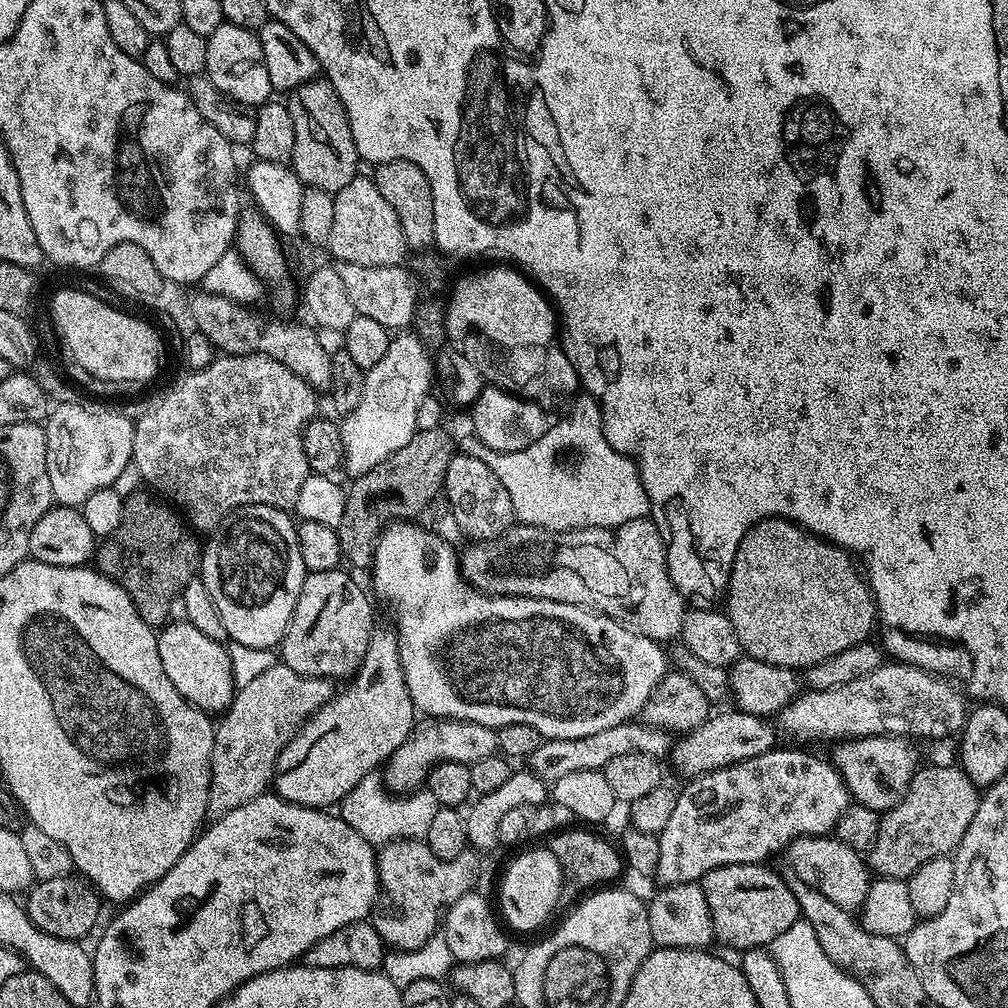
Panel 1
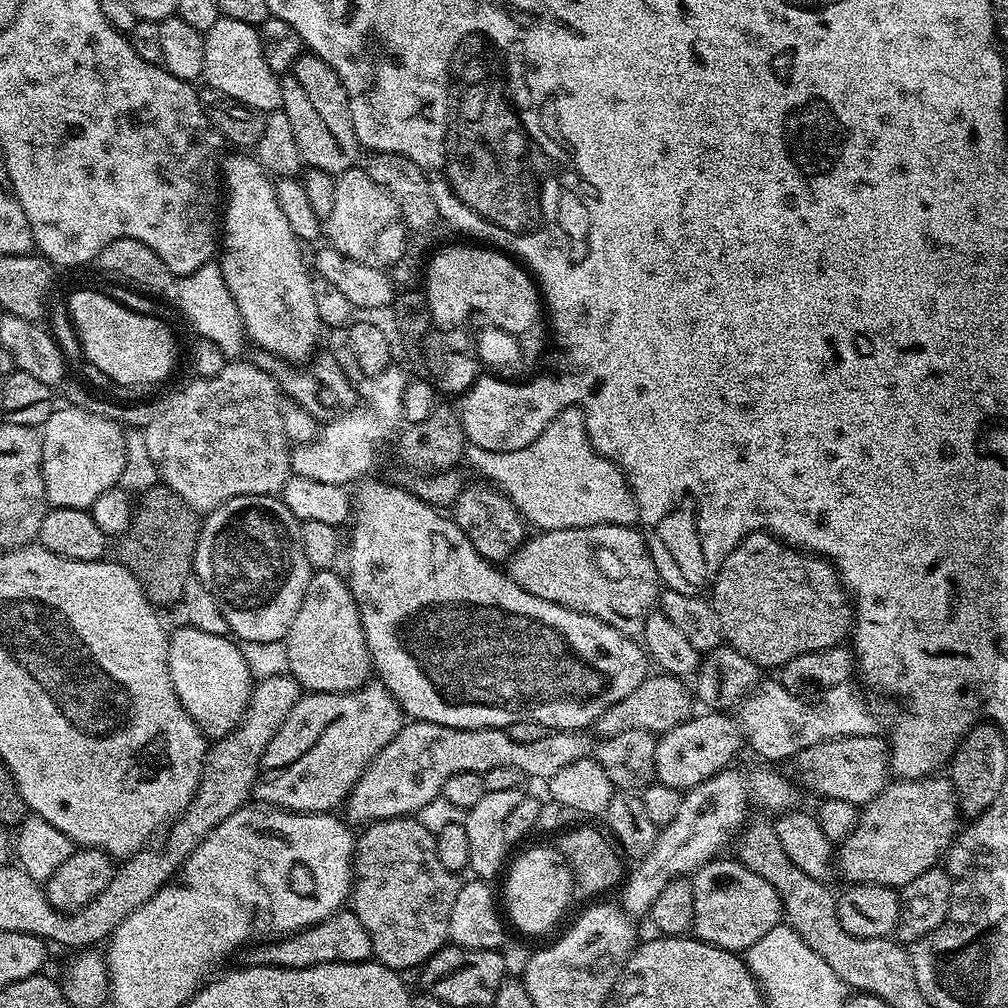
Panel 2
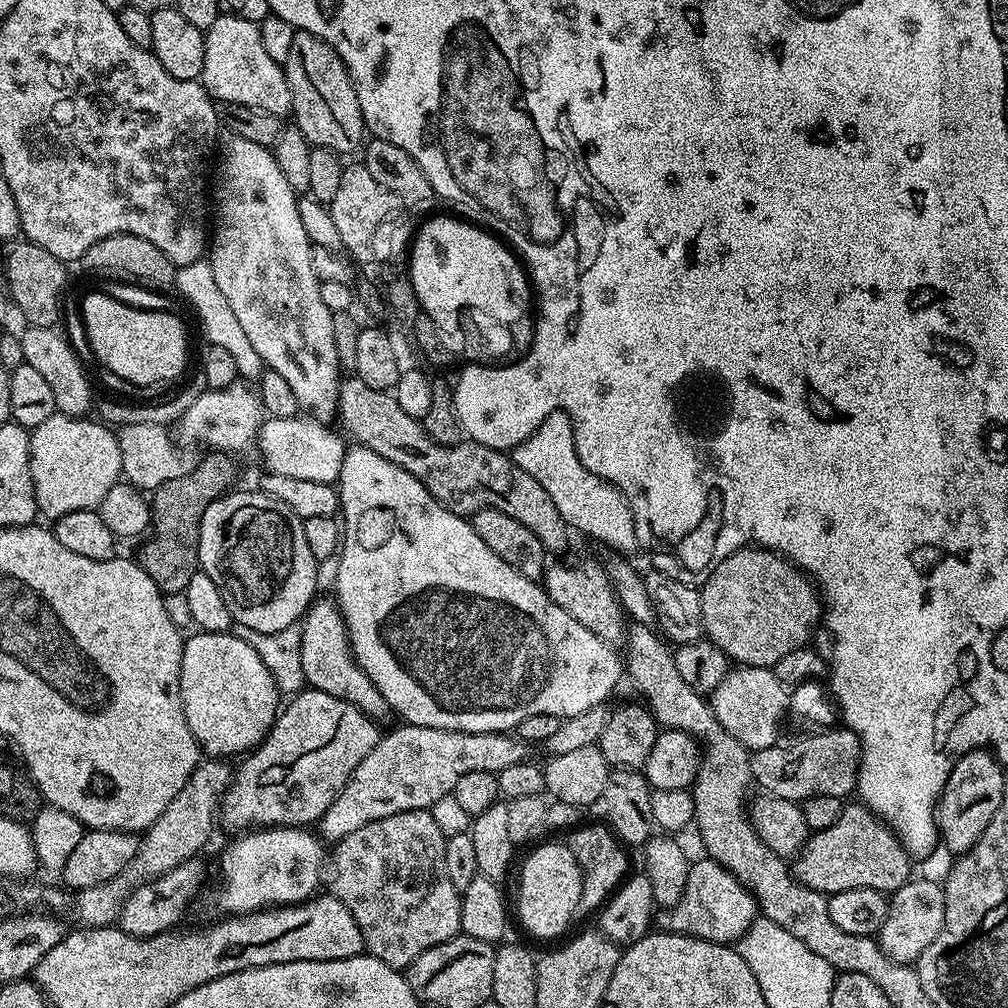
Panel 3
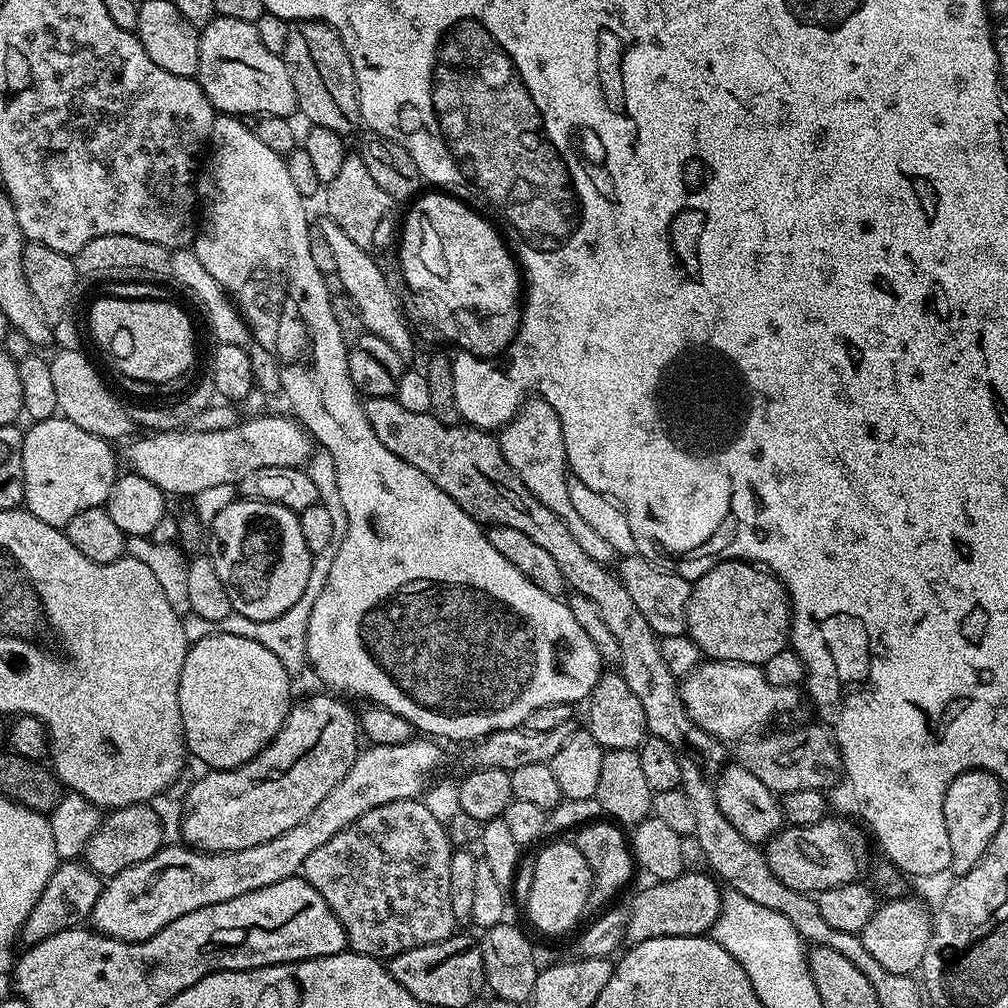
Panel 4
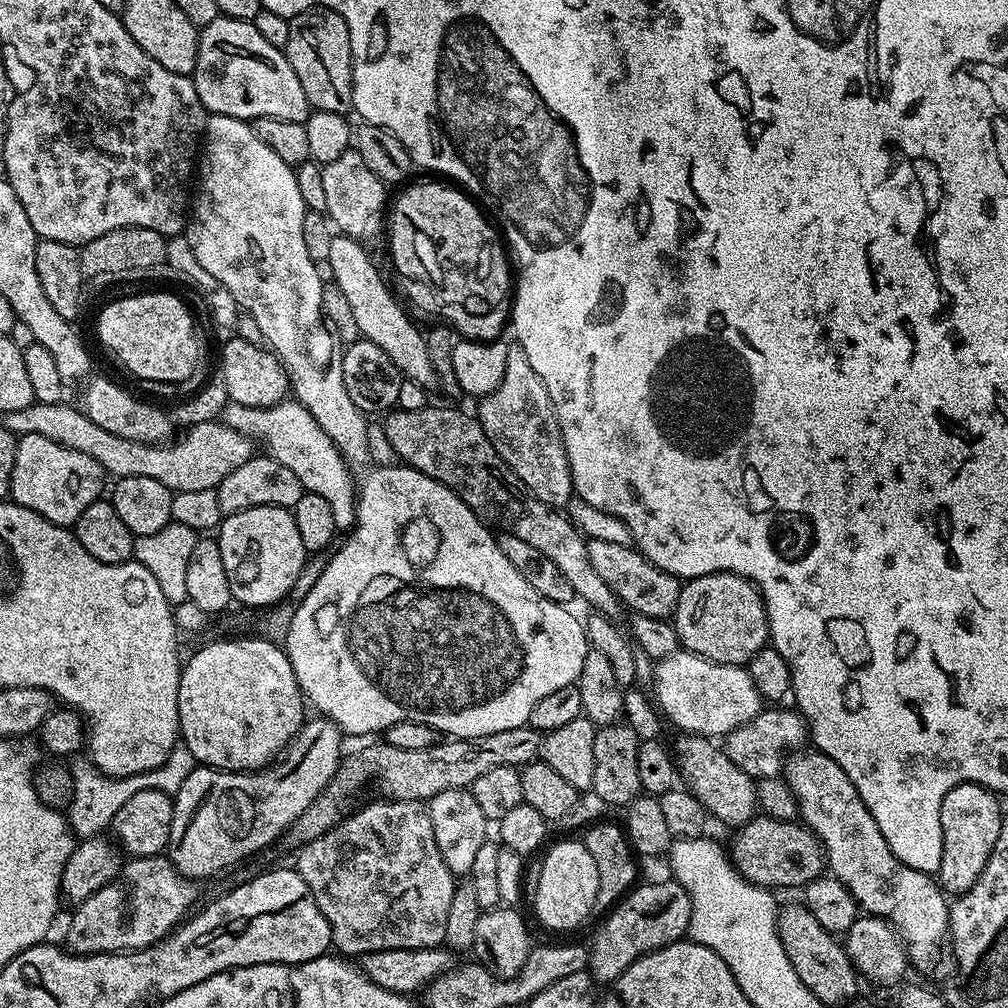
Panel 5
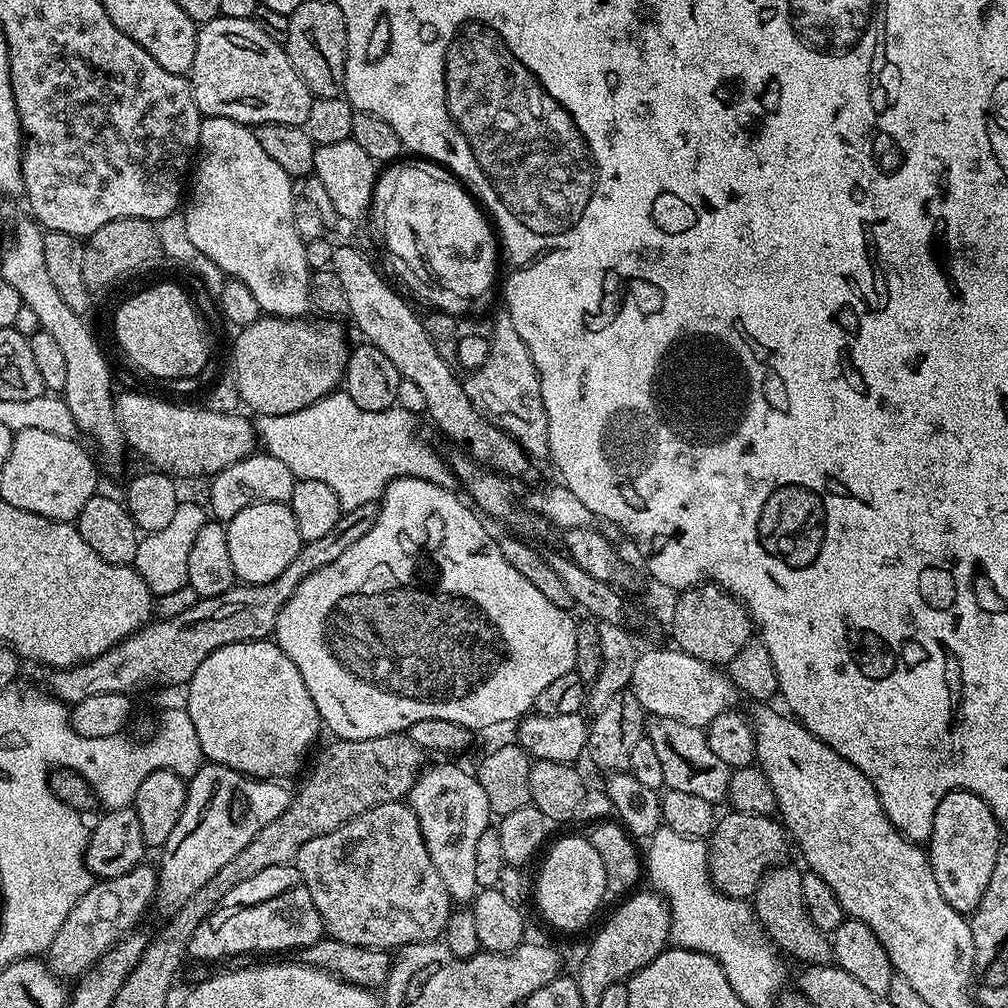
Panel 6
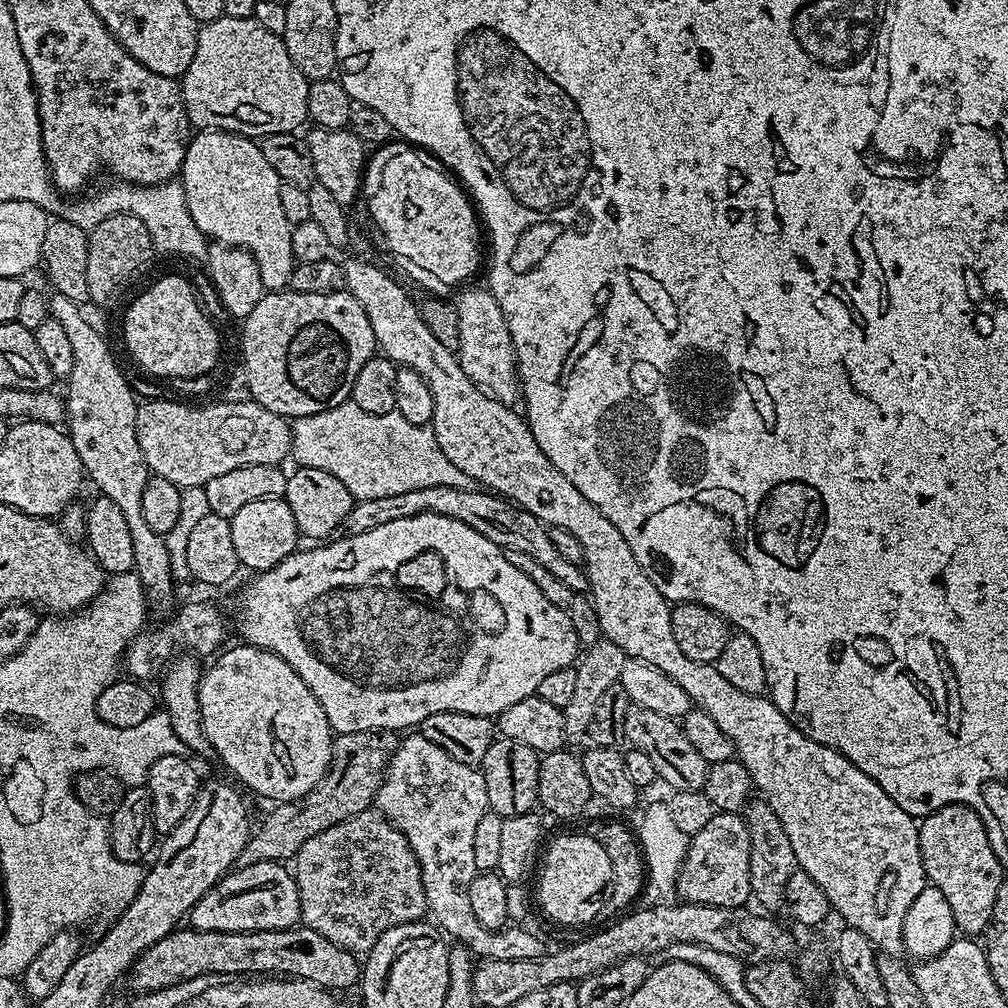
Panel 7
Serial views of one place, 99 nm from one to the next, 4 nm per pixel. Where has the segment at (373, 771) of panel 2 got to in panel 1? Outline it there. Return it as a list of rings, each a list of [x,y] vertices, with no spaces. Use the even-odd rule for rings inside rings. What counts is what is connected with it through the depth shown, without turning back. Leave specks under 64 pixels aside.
[[[428,718],[423,722],[413,727],[406,742],[402,742],[388,763],[383,765],[384,786],[390,793],[409,794],[423,789],[432,769],[442,762],[462,762],[470,766],[474,762],[482,762],[482,758],[497,755],[498,738],[495,728],[487,728],[469,720]],[[629,722],[610,726],[606,730],[597,730],[595,734],[586,734],[586,738],[545,739],[538,750],[534,750],[530,758],[530,768],[545,782],[551,782],[563,778],[565,774],[574,774],[574,770],[602,770],[610,762],[614,762],[614,758],[622,756],[664,758],[671,753],[673,745],[673,737],[665,729],[643,722]]]

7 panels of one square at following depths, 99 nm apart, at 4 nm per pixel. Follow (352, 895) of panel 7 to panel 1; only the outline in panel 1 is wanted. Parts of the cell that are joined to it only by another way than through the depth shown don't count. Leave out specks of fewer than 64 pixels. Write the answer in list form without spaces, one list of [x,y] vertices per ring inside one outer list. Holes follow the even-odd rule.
[[[423,839],[394,840],[376,854],[380,895],[370,922],[396,952],[415,952],[431,936],[437,935],[448,908],[477,887],[481,853],[466,850],[453,860],[434,858],[434,850]]]

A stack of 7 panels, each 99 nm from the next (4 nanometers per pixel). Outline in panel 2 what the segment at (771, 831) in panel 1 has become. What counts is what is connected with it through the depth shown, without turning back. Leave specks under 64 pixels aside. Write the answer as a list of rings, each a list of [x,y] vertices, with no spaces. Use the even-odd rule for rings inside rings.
[[[729,766],[723,772],[716,773],[706,782],[698,786],[687,789],[682,795],[682,806],[678,806],[678,814],[674,817],[674,822],[670,822],[666,827],[659,829],[656,834],[656,841],[650,850],[637,864],[636,869],[627,873],[622,887],[619,889],[620,897],[618,903],[629,916],[639,918],[647,917],[651,913],[654,901],[658,894],[666,890],[666,886],[672,880],[691,877],[692,873],[697,872],[703,864],[708,864],[721,855],[724,847],[729,847],[730,841],[743,829],[746,821],[749,819],[748,803],[756,796],[756,804],[760,808],[765,808],[768,812],[783,814],[789,810],[795,809],[796,788],[797,785],[787,780],[780,772],[775,772],[775,767],[760,766],[764,768],[752,768],[749,772],[743,772],[737,766]]]

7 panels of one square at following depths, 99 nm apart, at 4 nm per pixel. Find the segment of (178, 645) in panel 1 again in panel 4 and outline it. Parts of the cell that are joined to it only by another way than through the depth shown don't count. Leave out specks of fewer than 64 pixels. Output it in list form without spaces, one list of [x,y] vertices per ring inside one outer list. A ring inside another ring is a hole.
[[[217,633],[193,643],[178,682],[187,751],[212,770],[241,768],[282,730],[294,707],[292,680],[282,662],[250,638]]]

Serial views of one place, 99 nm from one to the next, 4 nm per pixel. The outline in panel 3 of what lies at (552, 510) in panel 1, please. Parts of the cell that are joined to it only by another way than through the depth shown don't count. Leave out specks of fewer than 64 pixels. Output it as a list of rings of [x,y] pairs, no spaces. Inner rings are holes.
[[[550,412],[545,421],[529,435],[528,440],[520,443],[517,448],[511,449],[510,455],[518,467],[526,470],[526,474],[530,474],[530,478],[534,478],[534,482],[538,482],[538,486],[542,486],[542,490],[550,494],[554,507],[558,509],[558,514],[562,514],[569,529],[576,531],[577,528],[582,535],[589,536],[590,539],[597,540],[608,548],[613,548],[616,551],[613,553],[616,554],[632,554],[628,552],[637,551],[634,518],[626,498],[610,482],[598,478],[598,474],[592,474],[590,470],[586,470],[586,466],[582,466],[578,458],[578,450],[574,446],[572,423],[565,412]]]

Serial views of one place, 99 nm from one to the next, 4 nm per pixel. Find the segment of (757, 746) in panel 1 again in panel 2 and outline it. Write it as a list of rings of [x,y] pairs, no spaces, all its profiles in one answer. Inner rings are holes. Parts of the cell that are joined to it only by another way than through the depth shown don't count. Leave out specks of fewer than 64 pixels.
[[[708,710],[703,713],[705,716],[699,716],[699,714],[693,715],[689,718],[686,722],[682,722],[678,726],[674,726],[669,732],[663,733],[656,741],[656,749],[654,750],[654,770],[656,771],[656,780],[659,783],[665,784],[666,786],[670,786],[671,788],[678,788],[681,790],[687,790],[689,788],[693,788],[694,786],[698,786],[702,782],[706,782],[711,776],[715,776],[718,772],[723,772],[725,768],[729,767],[733,763],[732,760],[735,758],[736,755],[740,752],[740,744],[742,748],[742,733],[740,730],[739,723],[735,719],[732,720],[730,717],[731,715],[725,714],[723,711],[720,710]]]

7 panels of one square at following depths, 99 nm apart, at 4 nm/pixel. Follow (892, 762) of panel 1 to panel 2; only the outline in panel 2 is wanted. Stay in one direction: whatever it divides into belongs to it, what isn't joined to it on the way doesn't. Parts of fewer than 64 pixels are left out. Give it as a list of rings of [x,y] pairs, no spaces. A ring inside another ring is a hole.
[[[883,735],[838,736],[834,740],[823,740],[795,756],[794,765],[800,775],[799,783],[813,788],[817,797],[829,800],[842,798],[857,806],[869,804],[889,783],[888,744]]]

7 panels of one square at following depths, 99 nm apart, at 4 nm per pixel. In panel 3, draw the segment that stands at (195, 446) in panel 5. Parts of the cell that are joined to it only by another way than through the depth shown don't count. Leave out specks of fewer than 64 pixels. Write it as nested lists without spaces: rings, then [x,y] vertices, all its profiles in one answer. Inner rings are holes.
[[[297,414],[290,418],[273,416],[265,419],[260,426],[259,448],[268,472],[335,485],[340,479],[346,444],[343,444],[339,436],[331,432],[321,421]]]

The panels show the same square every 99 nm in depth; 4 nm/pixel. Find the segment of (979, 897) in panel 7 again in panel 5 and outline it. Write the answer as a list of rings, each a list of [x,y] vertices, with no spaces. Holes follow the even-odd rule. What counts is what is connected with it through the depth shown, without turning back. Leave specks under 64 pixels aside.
[[[959,784],[940,800],[940,822],[938,825],[938,883],[949,897],[963,896],[978,882],[982,870],[986,870],[986,862],[994,850],[994,842],[998,842],[1000,833],[1001,797],[977,784]]]

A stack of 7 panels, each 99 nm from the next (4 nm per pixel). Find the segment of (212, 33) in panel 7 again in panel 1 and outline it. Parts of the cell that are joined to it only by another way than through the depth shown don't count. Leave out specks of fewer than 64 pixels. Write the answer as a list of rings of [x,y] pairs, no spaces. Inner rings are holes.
[[[224,23],[207,36],[206,75],[222,95],[241,106],[259,106],[273,99],[270,74],[266,74],[266,58],[262,54],[259,35],[253,29]]]

